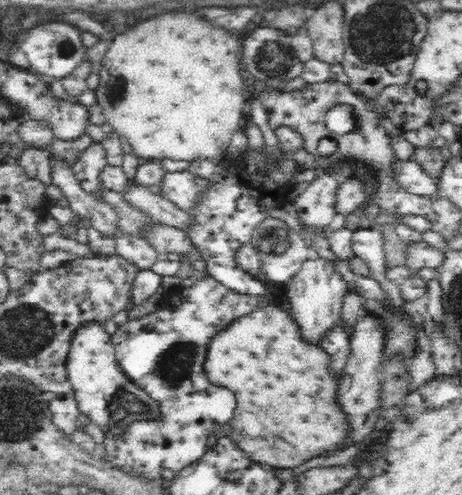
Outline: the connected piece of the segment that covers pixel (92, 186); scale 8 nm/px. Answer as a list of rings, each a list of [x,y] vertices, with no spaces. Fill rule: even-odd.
[[[95,136],[92,140],[92,144],[80,153],[80,158],[75,162],[71,170],[81,184],[82,189],[84,189],[86,193],[90,193],[90,195],[96,195],[103,188],[100,184],[100,177],[98,174],[100,174],[101,169],[104,168],[104,166],[107,166],[105,148],[102,147],[102,144],[99,143],[98,137]]]

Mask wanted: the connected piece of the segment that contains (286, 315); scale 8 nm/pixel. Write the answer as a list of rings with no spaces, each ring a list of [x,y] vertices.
[[[265,300],[254,312],[230,323],[208,344],[204,368],[214,384],[226,386],[236,394],[238,406],[232,424],[231,437],[252,460],[274,469],[299,468],[314,456],[324,452],[335,455],[344,440],[351,435],[348,415],[336,402],[340,376],[330,372],[331,356],[319,344],[310,344],[300,332],[286,305],[281,301]]]

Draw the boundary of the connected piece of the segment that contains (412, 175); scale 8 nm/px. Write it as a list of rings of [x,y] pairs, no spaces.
[[[396,159],[391,165],[392,177],[405,189],[414,195],[436,197],[439,191],[435,174],[425,172],[413,159],[402,161]]]

